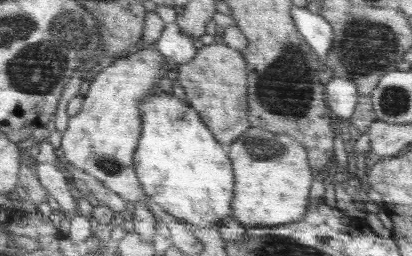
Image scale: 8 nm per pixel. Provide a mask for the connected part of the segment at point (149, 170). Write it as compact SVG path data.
M159 89L155 95L149 95L148 101L143 105L144 133L140 147L135 155L136 168L146 193L155 201L171 212L175 217L197 227L219 228L221 221L231 217L231 201L233 201L233 169L229 161L229 145L221 145L213 135L197 111L190 105L185 105L179 97L167 95Z

